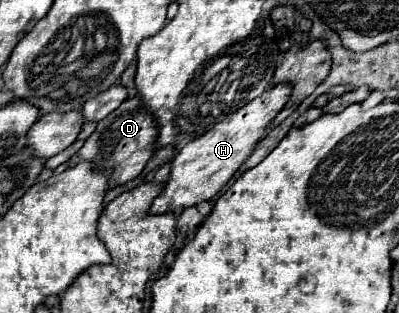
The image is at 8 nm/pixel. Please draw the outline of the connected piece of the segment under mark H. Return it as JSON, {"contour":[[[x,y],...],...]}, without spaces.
{"contour":[[[279,83],[267,89],[261,97],[249,101],[249,105],[237,111],[233,119],[225,119],[217,123],[211,131],[187,143],[173,159],[169,181],[165,183],[163,193],[153,201],[151,215],[161,215],[169,211],[175,213],[177,209],[187,209],[187,207],[199,205],[201,201],[213,199],[225,187],[225,183],[233,177],[233,173],[241,167],[241,163],[251,155],[257,141],[263,137],[265,127],[283,109],[289,95],[291,95],[291,85]]]}

